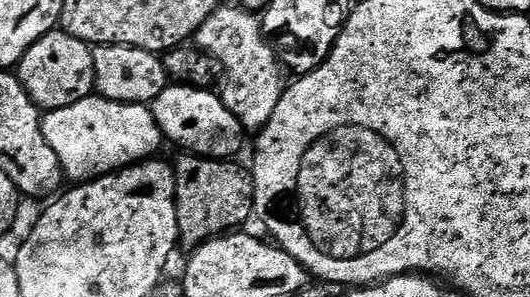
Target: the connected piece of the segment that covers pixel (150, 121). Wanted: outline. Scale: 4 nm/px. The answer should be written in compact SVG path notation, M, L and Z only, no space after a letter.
M98 96L69 104L69 108L46 111L41 125L45 140L57 152L64 175L75 184L90 182L150 159L154 155L151 153L165 142L147 106L121 104Z

